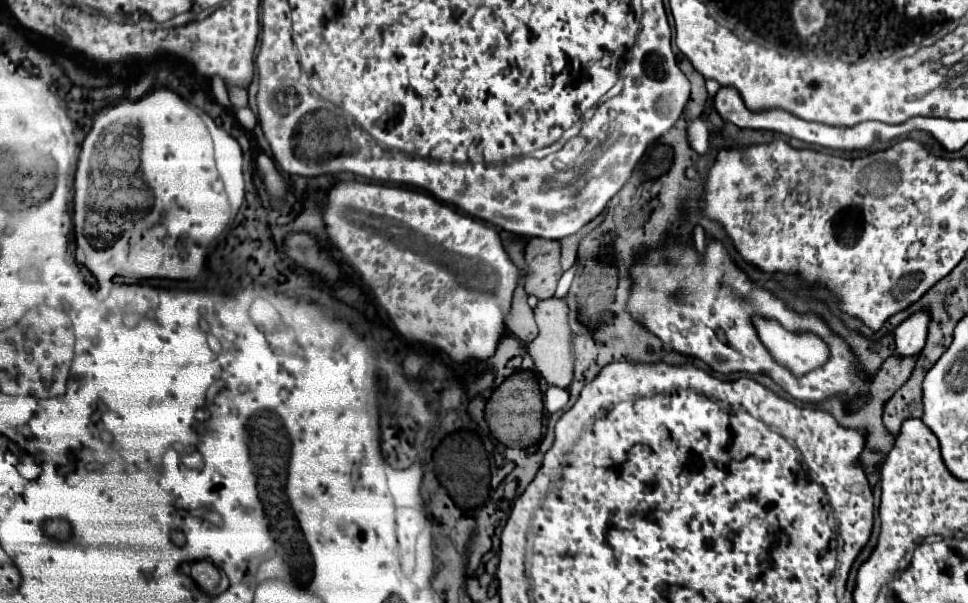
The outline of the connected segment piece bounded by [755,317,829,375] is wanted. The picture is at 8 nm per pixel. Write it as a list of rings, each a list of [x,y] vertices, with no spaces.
[[[755,319],[755,325],[759,329],[759,337],[765,343],[765,347],[773,353],[773,357],[789,367],[795,375],[807,373],[809,369],[815,369],[817,365],[825,363],[829,351],[825,349],[823,341],[819,339],[807,339],[807,333],[789,333],[781,329],[775,321],[767,319]]]

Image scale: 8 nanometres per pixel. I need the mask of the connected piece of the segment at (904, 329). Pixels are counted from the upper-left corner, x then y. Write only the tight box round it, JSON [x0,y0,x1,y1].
[895,313,929,357]

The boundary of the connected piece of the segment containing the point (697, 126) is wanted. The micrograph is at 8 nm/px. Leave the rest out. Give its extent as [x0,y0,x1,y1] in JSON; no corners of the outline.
[687,117,709,155]

